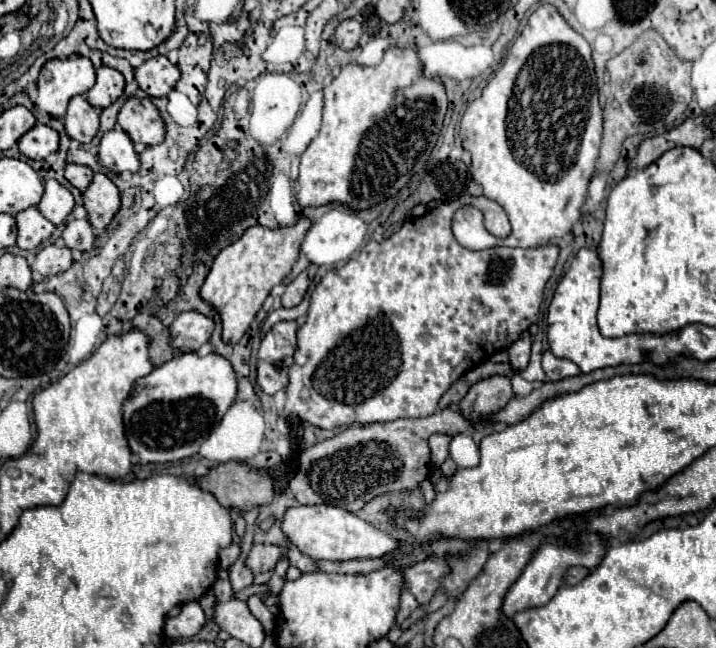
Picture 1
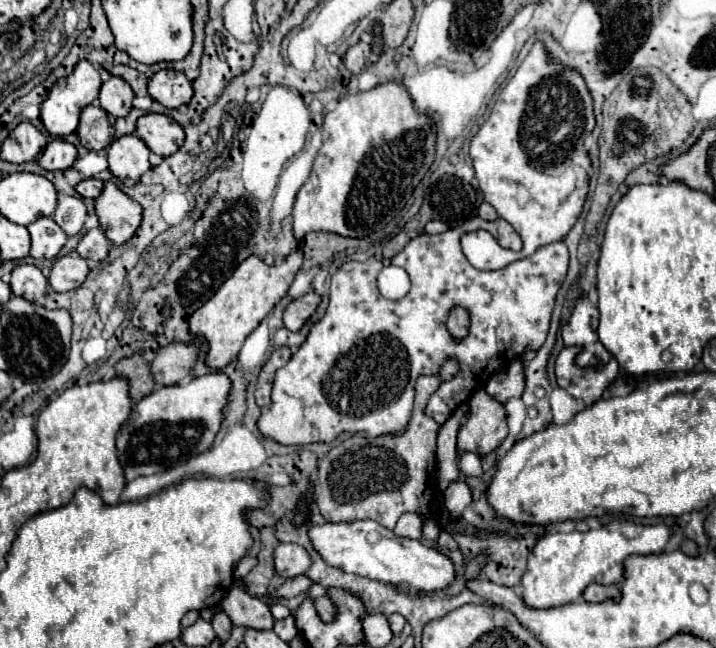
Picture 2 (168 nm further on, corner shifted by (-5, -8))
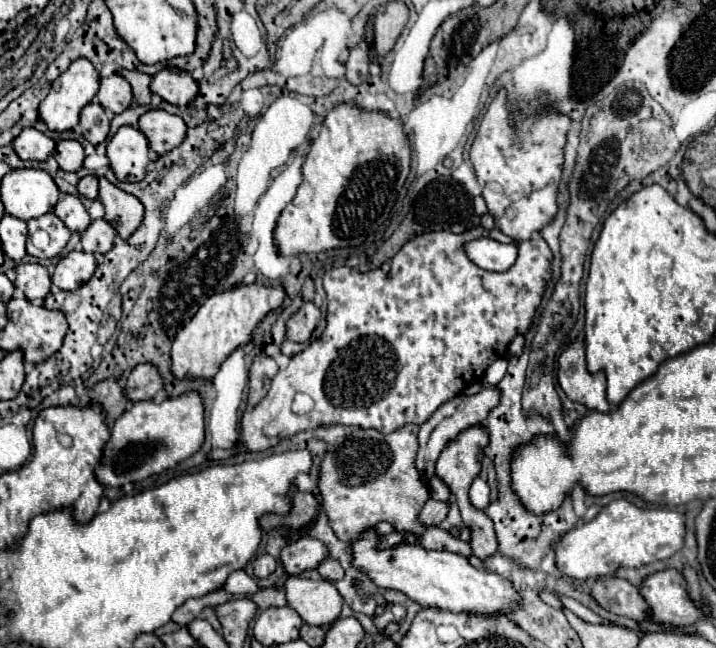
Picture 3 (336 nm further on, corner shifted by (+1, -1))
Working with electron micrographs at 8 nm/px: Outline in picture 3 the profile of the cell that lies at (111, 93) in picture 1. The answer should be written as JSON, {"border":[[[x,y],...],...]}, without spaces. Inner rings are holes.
{"border":[[[114,73],[100,79],[100,91],[96,97],[104,109],[110,109],[112,113],[122,113],[132,103],[132,87],[122,75]]]}

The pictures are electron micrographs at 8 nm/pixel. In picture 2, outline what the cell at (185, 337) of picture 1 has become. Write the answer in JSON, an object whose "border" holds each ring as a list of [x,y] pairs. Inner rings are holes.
{"border":[[[172,342],[158,350],[152,362],[152,374],[158,384],[172,386],[184,380],[190,372],[194,362],[200,356],[200,346],[196,342]]]}

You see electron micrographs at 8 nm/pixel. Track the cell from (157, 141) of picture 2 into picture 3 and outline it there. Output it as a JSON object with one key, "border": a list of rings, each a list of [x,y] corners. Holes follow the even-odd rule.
{"border":[[[150,109],[140,117],[140,131],[148,137],[152,151],[164,155],[178,147],[186,137],[186,125],[178,115]]]}

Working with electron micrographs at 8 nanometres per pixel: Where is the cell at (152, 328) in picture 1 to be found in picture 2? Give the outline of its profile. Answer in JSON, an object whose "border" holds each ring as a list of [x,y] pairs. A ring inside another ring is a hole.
{"border":[[[134,352],[132,356],[122,358],[116,364],[116,374],[130,380],[130,398],[134,402],[158,388],[156,380],[152,378],[152,368],[144,360],[144,352]]]}

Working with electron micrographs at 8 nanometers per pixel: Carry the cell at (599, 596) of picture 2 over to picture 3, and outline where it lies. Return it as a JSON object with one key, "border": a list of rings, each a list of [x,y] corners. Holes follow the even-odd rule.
{"border":[[[608,577],[608,579],[596,581],[590,587],[590,591],[592,591],[594,599],[598,601],[598,605],[614,615],[628,617],[636,623],[652,621],[650,605],[646,603],[646,599],[642,599],[640,591],[624,579]]]}

